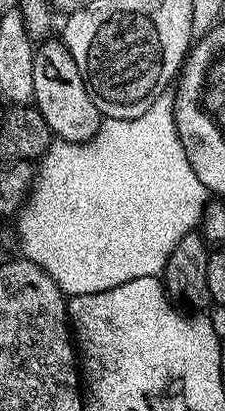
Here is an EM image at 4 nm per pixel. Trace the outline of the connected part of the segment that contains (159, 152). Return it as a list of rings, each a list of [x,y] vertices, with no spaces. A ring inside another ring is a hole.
[[[168,92],[157,96],[157,100],[153,100],[153,104],[149,104],[149,108],[145,112],[141,112],[141,116],[108,118],[100,121],[98,132],[89,142],[52,141],[46,154],[38,163],[29,197],[17,214],[19,242],[23,245],[21,254],[22,257],[37,264],[45,272],[49,272],[49,276],[53,276],[53,280],[67,296],[85,296],[86,294],[105,292],[109,288],[117,288],[117,284],[129,284],[129,280],[138,282],[151,280],[162,275],[173,248],[177,248],[177,240],[181,240],[181,236],[192,233],[202,223],[203,212],[208,205],[209,195],[205,184],[201,184],[201,180],[197,180],[197,172],[193,172],[193,164],[189,164],[189,156],[185,156],[185,148],[177,136],[175,96],[174,93]]]

